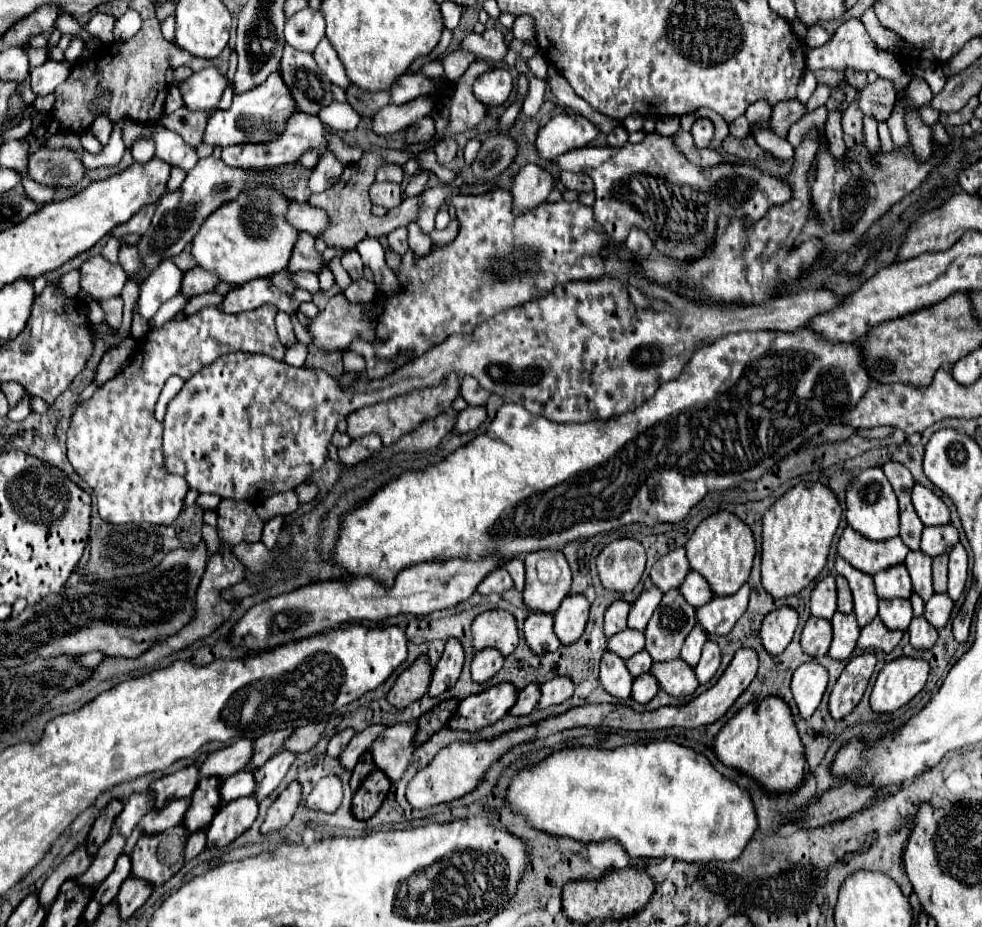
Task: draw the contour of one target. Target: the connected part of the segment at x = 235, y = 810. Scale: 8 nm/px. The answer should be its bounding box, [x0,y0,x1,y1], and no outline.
[205,797,257,849]

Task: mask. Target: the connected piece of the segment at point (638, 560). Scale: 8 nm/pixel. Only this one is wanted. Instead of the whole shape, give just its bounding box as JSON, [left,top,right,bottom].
[597,539,645,593]

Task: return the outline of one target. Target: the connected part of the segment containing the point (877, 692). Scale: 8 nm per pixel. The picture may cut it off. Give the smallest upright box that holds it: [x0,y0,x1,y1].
[869,657,929,713]

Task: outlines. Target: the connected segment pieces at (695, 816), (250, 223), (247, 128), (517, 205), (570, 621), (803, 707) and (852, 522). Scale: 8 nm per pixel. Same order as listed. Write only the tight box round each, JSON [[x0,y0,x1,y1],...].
[[507,741,757,863],[193,185,299,285],[205,71,297,145],[511,165,555,215],[553,595,589,645],[791,661,829,719],[845,467,899,541]]

